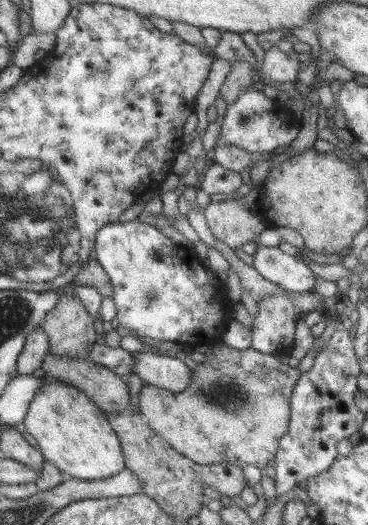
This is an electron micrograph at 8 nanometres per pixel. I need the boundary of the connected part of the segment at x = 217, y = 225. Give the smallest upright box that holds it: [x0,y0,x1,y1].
[202,197,267,249]

